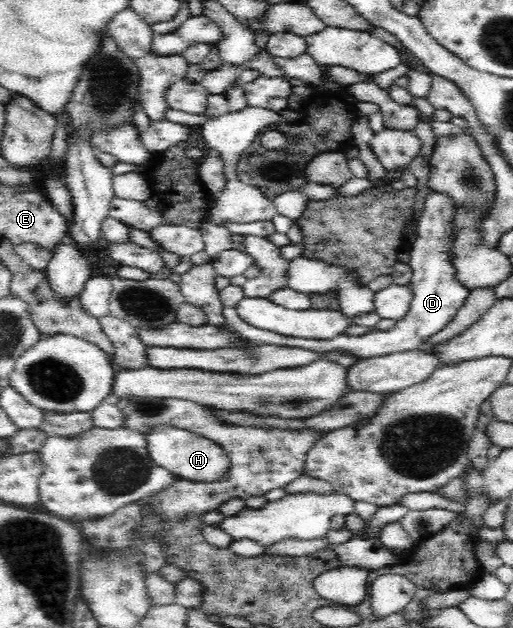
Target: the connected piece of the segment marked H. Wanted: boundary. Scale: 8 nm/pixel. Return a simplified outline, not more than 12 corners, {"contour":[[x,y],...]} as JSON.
{"contour":[[176,428],[147,434],[149,454],[189,483],[232,477],[215,441]]}

